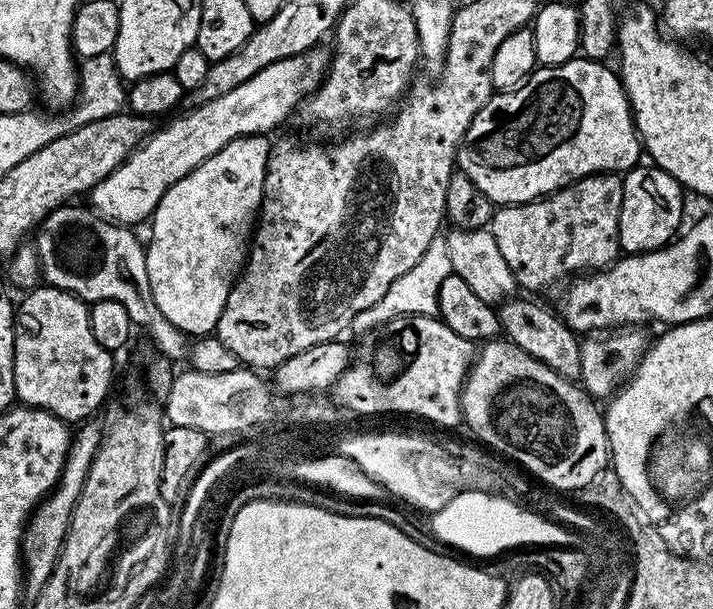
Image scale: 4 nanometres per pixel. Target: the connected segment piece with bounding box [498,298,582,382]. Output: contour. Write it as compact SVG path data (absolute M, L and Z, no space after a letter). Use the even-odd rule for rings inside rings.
M511 298L499 305L500 330L511 343L517 344L530 358L538 358L554 374L573 382L580 380L582 370L582 354L580 353L581 337L572 331L572 328L564 321L563 315L551 312L532 300L518 300Z

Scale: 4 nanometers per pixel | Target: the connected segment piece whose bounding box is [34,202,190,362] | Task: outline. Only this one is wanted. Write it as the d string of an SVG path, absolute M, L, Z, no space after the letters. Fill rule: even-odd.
M72 202L65 203L42 221L44 237L35 241L34 247L43 283L69 292L85 302L122 302L133 325L148 331L163 359L183 361L189 355L190 337L164 317L154 302L146 270L148 253L142 240L140 244L131 227L103 220L91 207L75 208L74 205Z

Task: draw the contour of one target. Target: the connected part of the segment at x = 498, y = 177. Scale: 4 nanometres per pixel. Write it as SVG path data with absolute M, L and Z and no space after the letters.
M573 58L565 62L565 64L554 64L551 66L540 66L537 67L536 71L531 72L528 75L527 80L520 84L517 88L510 88L507 90L497 91L490 99L484 103L482 110L478 110L478 114L474 114L474 118L470 122L470 126L466 130L466 134L462 139L460 139L460 146L456 149L456 162L459 171L466 174L466 178L470 178L470 182L474 182L474 186L478 186L478 190L482 190L482 194L486 194L486 198L490 198L493 205L496 206L507 206L509 204L528 204L532 200L538 200L541 196L548 196L552 192L557 192L560 188L565 188L567 184L573 183L582 179L584 176L591 176L593 174L623 174L630 168L637 167L641 163L640 156L642 157L642 145L640 143L640 135L636 132L636 124L632 120L632 108L628 105L628 95L624 93L624 85L620 82L620 77L615 71L612 72L608 69L609 65L607 63L590 60L587 58Z

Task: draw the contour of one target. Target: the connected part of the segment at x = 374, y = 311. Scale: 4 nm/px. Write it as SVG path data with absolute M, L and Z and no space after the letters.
M445 235L435 236L430 246L426 248L426 253L422 258L411 267L406 274L391 283L390 289L378 300L372 307L362 310L362 313L356 314L355 318L349 324L349 329L356 336L361 336L369 329L392 320L396 316L433 316L439 313L438 291L440 291L442 282L450 275L453 275L450 256L447 252L447 240Z

